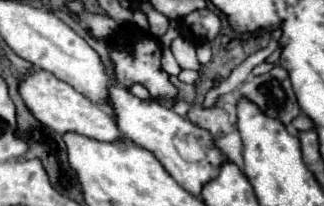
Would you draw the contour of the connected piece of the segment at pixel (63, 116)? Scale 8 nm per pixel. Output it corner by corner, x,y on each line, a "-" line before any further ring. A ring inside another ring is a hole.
36,69
32,75
24,77
24,81
20,83
20,95
24,103
28,105
28,109
34,113
34,117
46,127
50,127
52,131
58,131
62,135
72,131
72,133
78,133
78,135
84,135
96,141
118,141
122,137
116,125
116,119
112,115
108,115
102,107
94,105
90,99
80,95
66,81
56,79
48,71

